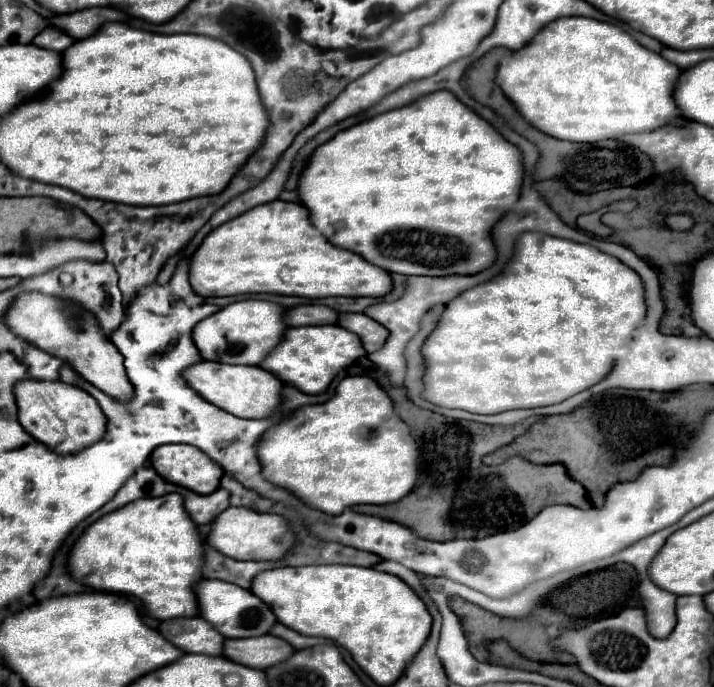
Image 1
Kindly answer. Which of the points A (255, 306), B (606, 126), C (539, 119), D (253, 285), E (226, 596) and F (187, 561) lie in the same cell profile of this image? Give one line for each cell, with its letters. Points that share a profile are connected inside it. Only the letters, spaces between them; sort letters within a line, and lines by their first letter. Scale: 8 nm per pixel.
A
B C
D
E
F

